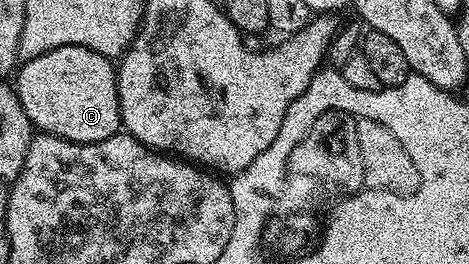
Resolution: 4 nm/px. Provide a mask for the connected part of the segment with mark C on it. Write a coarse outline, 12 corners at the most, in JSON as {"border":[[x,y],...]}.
{"border":[[65,45],[22,61],[35,130],[96,143],[123,128],[115,62]]}

